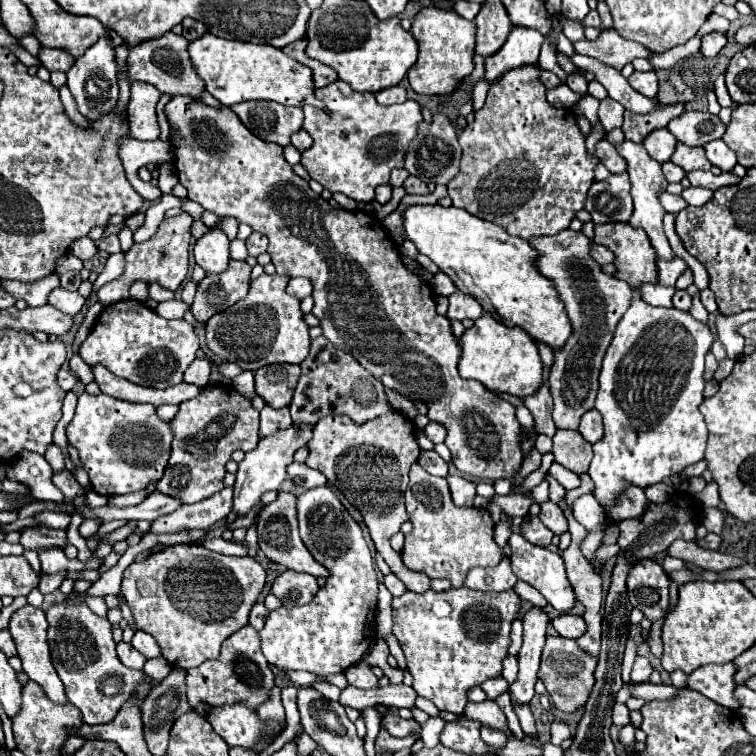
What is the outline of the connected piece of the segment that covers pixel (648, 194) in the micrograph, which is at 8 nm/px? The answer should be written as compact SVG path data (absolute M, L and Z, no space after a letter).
M624 140L620 144L616 144L616 150L620 152L620 156L624 160L628 160L628 174L630 174L630 182L632 182L632 200L634 200L634 212L632 212L632 218L630 218L630 226L636 226L636 228L642 228L648 238L650 238L650 244L652 248L656 250L656 258L658 260L672 260L674 258L674 250L670 248L670 242L664 234L664 228L662 228L662 216L664 216L664 208L660 204L660 192L666 190L668 182L664 180L664 174L662 174L662 168L660 168L660 162L656 162L642 144L636 144L636 142L630 142L630 140Z

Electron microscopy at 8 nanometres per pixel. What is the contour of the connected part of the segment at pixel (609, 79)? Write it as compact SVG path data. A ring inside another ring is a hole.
M572 56L570 58L578 68L584 68L586 72L592 72L596 76L596 80L608 90L608 96L618 100L626 110L630 112L636 112L636 114L648 114L648 112L654 112L660 102L656 98L648 98L640 92L636 92L628 80L618 72L614 70L612 66L606 66L604 62L596 60L596 58L590 58L590 56Z

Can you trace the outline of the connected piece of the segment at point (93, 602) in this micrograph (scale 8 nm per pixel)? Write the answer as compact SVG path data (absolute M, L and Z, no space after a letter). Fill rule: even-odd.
M86 598L86 604L88 604L88 608L96 614L96 616L100 616L100 618L106 618L106 612L108 612L108 606L106 606L106 602L104 602L104 598Z

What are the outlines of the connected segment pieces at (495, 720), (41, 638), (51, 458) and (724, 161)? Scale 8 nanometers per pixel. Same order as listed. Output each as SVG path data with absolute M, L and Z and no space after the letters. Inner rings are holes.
M484 700L484 702L478 702L478 704L468 702L466 708L464 708L464 716L470 718L470 720L480 722L482 726L488 726L488 728L504 732L508 740L516 740L516 736L508 728L508 720L506 720L504 712L498 708L498 704L494 700Z
M26 604L24 608L16 610L10 618L10 634L14 638L14 644L16 644L16 650L18 650L18 656L22 660L22 668L24 672L28 674L30 680L38 682L44 692L48 694L48 698L54 702L54 700L60 700L60 702L68 702L66 696L64 696L64 686L60 684L60 678L52 666L52 660L50 660L50 650L48 650L48 638L46 638L46 630L48 630L48 622L46 622L46 614L44 610L40 608L34 608L30 604Z
M50 444L50 446L46 448L44 458L46 458L46 462L52 466L54 472L64 470L64 456L62 456L62 452L60 452L60 448L58 448L56 444Z
M712 140L704 146L704 150L706 150L706 158L722 172L730 172L734 168L736 154L724 144L724 140Z

